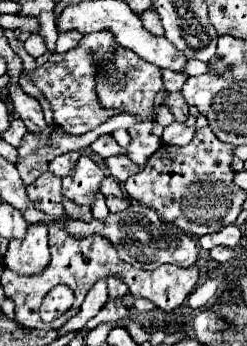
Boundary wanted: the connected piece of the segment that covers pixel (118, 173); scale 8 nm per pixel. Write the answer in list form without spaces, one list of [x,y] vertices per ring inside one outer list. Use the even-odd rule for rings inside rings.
[[[109,156],[109,158],[105,158],[105,164],[107,164],[107,168],[109,168],[109,174],[119,182],[119,184],[123,184],[129,176],[133,176],[133,174],[137,174],[139,172],[139,168],[133,168],[133,162],[129,160],[129,156]]]

